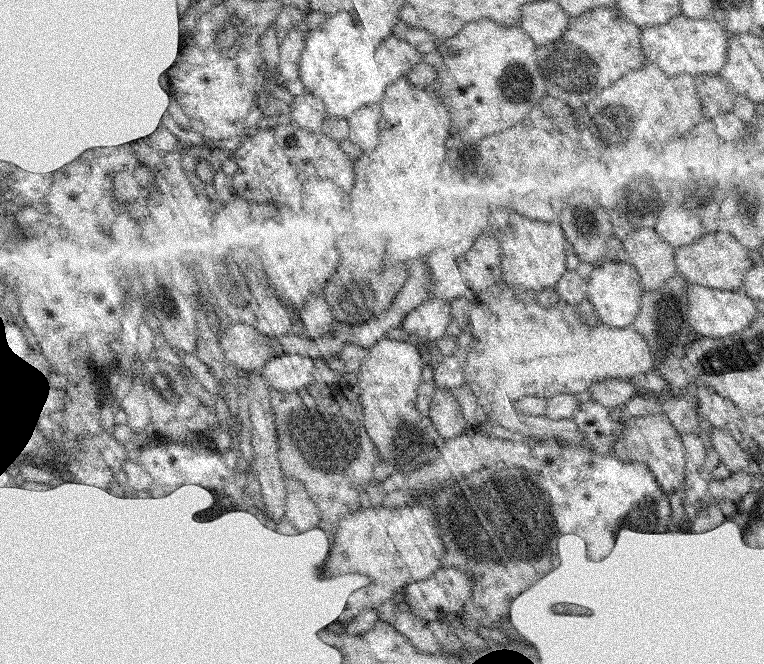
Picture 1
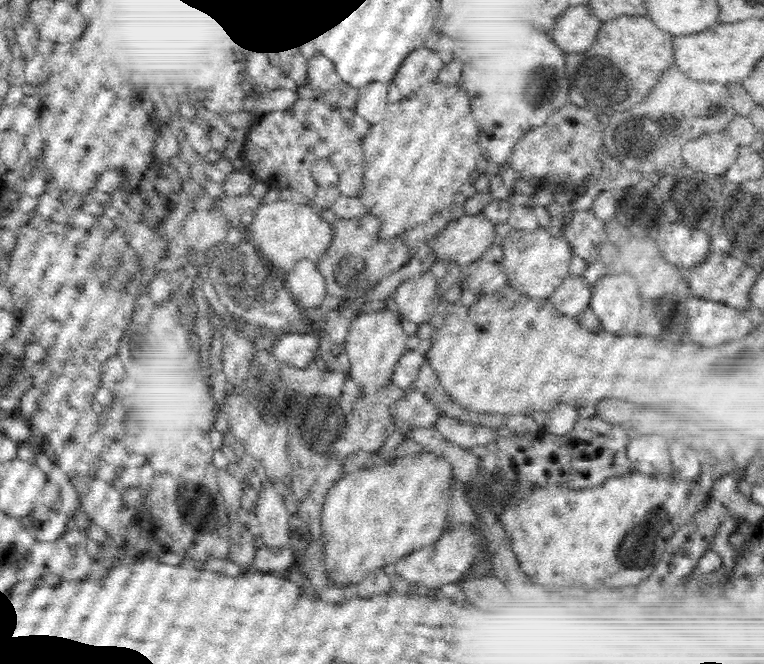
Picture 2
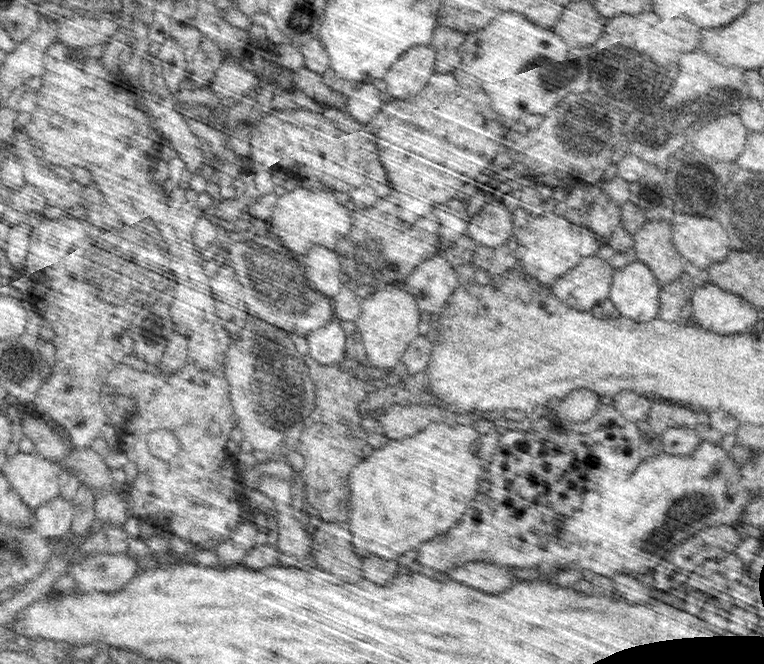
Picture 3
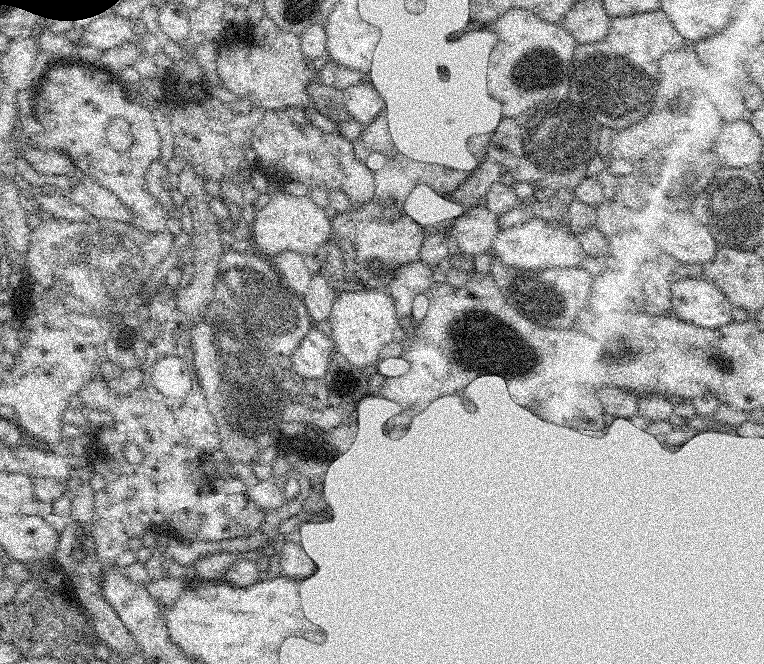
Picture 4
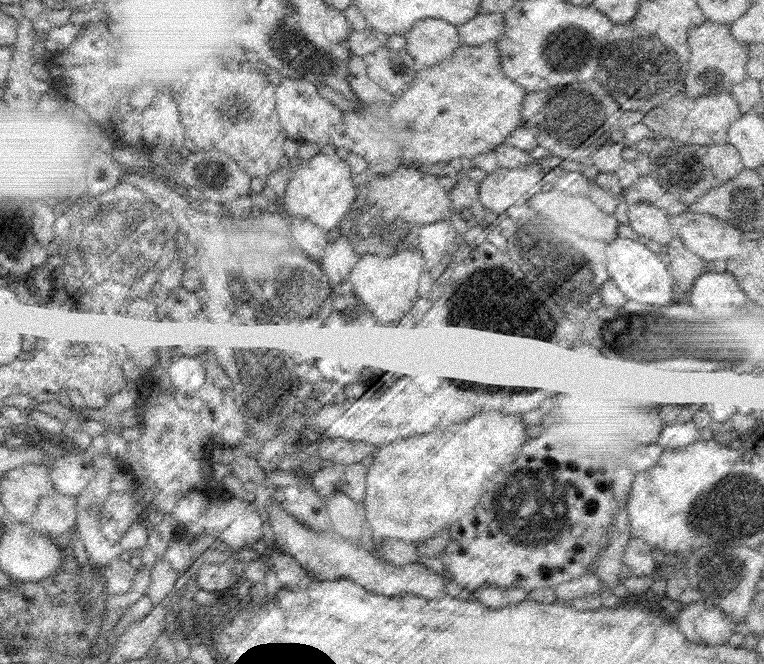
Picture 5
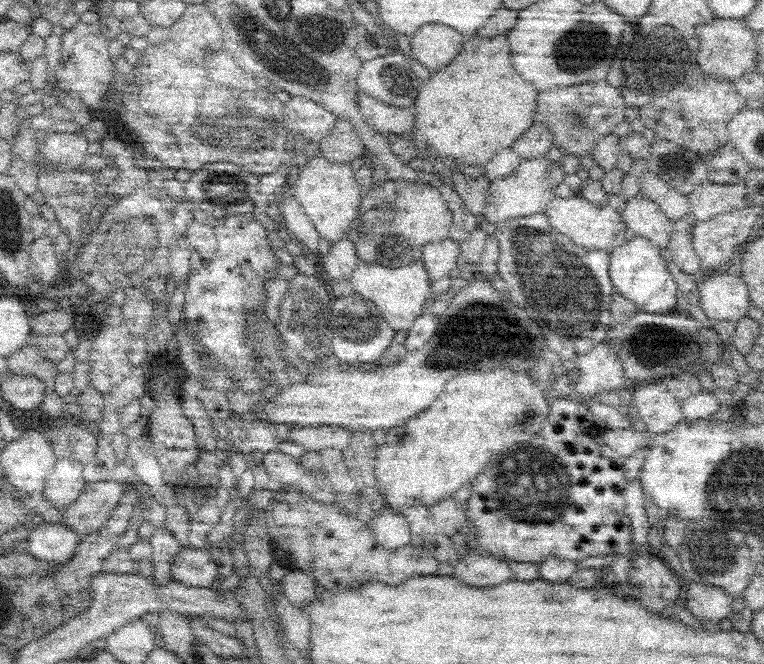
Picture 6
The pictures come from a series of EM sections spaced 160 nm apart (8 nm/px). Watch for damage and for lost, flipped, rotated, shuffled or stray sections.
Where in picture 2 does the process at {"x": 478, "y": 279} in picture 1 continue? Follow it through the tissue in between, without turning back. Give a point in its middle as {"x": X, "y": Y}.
{"x": 487, "y": 274}

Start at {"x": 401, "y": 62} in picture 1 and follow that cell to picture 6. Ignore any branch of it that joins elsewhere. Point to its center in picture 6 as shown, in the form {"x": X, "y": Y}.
{"x": 434, "y": 45}

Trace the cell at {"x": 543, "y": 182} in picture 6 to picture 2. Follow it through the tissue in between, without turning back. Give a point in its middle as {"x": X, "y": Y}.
{"x": 467, "y": 240}

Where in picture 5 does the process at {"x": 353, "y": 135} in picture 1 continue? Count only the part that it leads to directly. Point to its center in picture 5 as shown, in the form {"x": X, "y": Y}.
{"x": 392, "y": 69}

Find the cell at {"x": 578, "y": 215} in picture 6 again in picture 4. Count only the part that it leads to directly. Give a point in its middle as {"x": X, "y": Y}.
{"x": 538, "y": 244}

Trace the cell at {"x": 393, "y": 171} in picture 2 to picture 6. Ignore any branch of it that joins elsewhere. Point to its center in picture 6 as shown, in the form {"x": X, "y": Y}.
{"x": 476, "y": 106}

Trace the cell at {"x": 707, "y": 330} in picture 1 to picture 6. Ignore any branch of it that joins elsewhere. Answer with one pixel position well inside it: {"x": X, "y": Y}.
{"x": 724, "y": 298}

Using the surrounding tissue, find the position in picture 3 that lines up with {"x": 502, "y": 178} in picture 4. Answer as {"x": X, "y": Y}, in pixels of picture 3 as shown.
{"x": 530, "y": 164}

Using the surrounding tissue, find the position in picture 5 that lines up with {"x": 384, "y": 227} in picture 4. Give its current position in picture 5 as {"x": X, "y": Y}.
{"x": 403, "y": 197}

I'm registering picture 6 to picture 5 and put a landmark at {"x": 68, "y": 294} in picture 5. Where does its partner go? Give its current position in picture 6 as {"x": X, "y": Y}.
{"x": 67, "y": 308}

